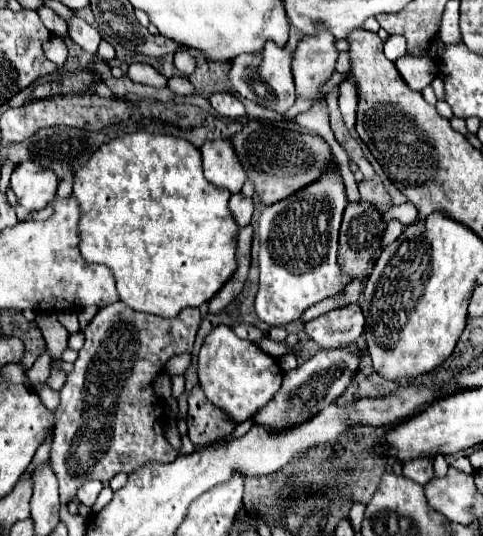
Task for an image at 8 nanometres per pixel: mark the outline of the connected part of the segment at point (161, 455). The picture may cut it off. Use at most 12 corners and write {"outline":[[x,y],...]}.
{"outline":[[99,309],[61,389],[63,503],[177,451],[153,381],[199,309]]}

